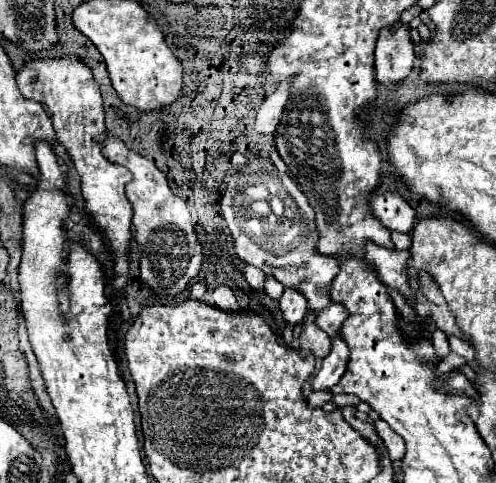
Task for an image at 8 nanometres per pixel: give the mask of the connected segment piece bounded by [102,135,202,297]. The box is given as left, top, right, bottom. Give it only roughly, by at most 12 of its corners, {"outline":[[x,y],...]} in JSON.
{"outline":[[106,135],[132,173],[126,197],[140,279],[174,297],[198,275],[202,245],[186,201],[152,161]]}

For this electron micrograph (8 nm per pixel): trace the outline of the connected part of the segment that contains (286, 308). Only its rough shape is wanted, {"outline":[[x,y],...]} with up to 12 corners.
{"outline":[[286,287],[280,297],[284,321],[296,325],[308,313],[298,289]]}

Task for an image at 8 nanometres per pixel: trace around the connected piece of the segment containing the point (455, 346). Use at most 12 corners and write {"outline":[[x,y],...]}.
{"outline":[[448,337],[450,349],[464,357],[466,361],[474,357],[470,355],[470,347],[462,343],[458,337]]}

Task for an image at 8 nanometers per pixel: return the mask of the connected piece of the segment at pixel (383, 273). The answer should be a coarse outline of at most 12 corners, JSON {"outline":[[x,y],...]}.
{"outline":[[364,245],[382,283],[410,295],[410,249]]}

